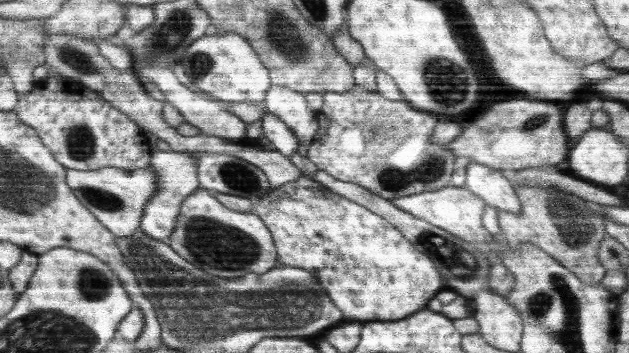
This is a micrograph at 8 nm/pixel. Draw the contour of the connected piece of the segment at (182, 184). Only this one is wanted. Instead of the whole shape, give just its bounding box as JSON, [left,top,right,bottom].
[140,134,199,244]

